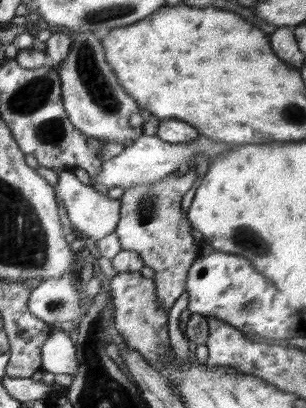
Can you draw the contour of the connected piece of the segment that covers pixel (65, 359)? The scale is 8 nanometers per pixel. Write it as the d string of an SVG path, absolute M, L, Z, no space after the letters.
M54 328L41 350L42 370L52 374L74 375L78 370L75 344L70 335L62 329Z

